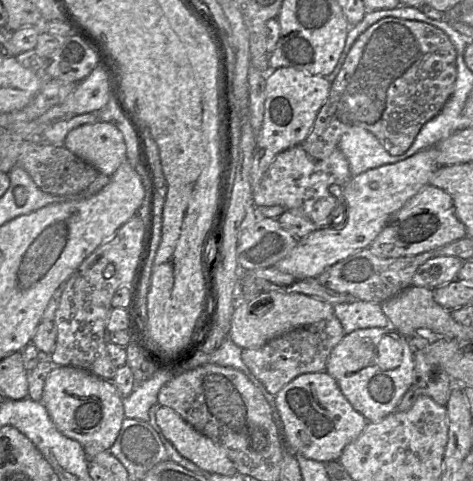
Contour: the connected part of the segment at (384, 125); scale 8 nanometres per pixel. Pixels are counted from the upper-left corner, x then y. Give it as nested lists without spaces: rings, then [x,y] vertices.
[[[394,17],[381,19],[369,27],[364,33],[362,33],[351,47],[341,70],[331,83],[329,96],[323,106],[320,108],[313,128],[311,129],[307,138],[301,144],[303,149],[312,159],[323,160],[330,156],[331,153],[339,147],[341,137],[344,133],[353,127],[360,127],[374,134],[391,155],[403,154],[410,147],[422,126],[440,112],[443,105],[452,94],[457,77],[456,59],[457,52],[454,45],[452,44],[449,37],[439,28],[419,21],[404,20]]]

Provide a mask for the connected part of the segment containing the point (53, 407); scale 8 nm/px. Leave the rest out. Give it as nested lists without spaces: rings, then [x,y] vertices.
[[[64,366],[64,367],[53,367],[53,369],[50,371],[49,375],[47,376],[47,378],[45,380],[42,398],[41,398],[40,402],[46,408],[46,410],[49,414],[49,417],[51,418],[53,424],[58,429],[58,431],[61,432],[66,437],[76,440],[83,446],[85,454],[88,458],[88,464],[89,464],[89,458],[94,457],[100,451],[109,450],[111,448],[111,446],[114,444],[114,442],[119,434],[119,431],[121,429],[122,422],[125,418],[122,399],[123,399],[122,396],[118,392],[118,390],[117,390],[116,386],[114,385],[114,383],[112,382],[112,380],[102,379],[102,378],[98,377],[97,375],[94,375],[93,373],[91,373],[87,370],[81,369],[81,368],[77,368],[74,366]]]

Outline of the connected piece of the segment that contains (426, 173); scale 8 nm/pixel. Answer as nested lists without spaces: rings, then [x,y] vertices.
[[[436,146],[421,150],[414,155],[393,163],[369,169],[352,177],[343,187],[345,203],[338,208],[331,226],[315,230],[300,238],[295,248],[274,267],[298,278],[317,277],[327,268],[346,259],[357,251],[368,248],[388,223],[390,217],[405,203],[429,184],[432,173],[439,167]]]

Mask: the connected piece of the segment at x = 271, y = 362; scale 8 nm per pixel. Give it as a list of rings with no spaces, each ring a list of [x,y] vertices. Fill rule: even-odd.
[[[333,315],[285,332],[257,349],[242,349],[241,358],[266,389],[271,394],[276,395],[298,375],[326,370],[327,360],[332,349],[342,340],[344,335],[340,320]]]

